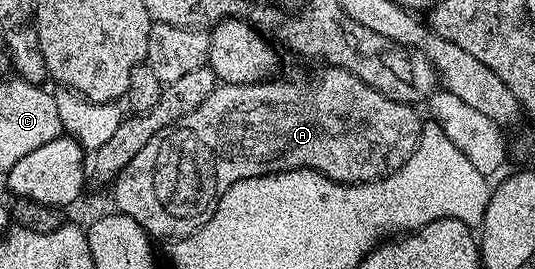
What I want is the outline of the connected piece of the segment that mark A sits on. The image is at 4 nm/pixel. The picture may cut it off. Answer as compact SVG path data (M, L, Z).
M329 67L326 70L322 77L315 78L313 82L270 79L255 83L243 83L242 85L218 84L217 88L211 91L211 95L207 95L207 99L203 99L203 103L199 103L199 107L195 107L195 111L191 111L187 115L183 115L183 119L163 127L163 131L159 131L152 137L147 143L147 147L143 147L143 151L139 151L139 155L135 155L135 159L131 159L131 163L127 163L127 167L123 167L123 171L111 185L113 201L117 204L114 205L116 212L126 213L130 221L145 228L145 232L150 238L180 239L190 237L196 229L203 227L203 223L207 223L207 219L211 219L211 215L215 215L215 207L222 195L232 185L243 179L262 177L268 173L285 173L289 169L314 169L316 173L322 173L323 176L330 177L333 181L341 181L345 185L360 185L363 181L379 181L383 177L392 175L395 170L407 163L407 159L411 159L411 155L419 143L423 117L416 113L418 110L414 106L387 99L379 91L375 91L370 85L348 73L346 69Z

